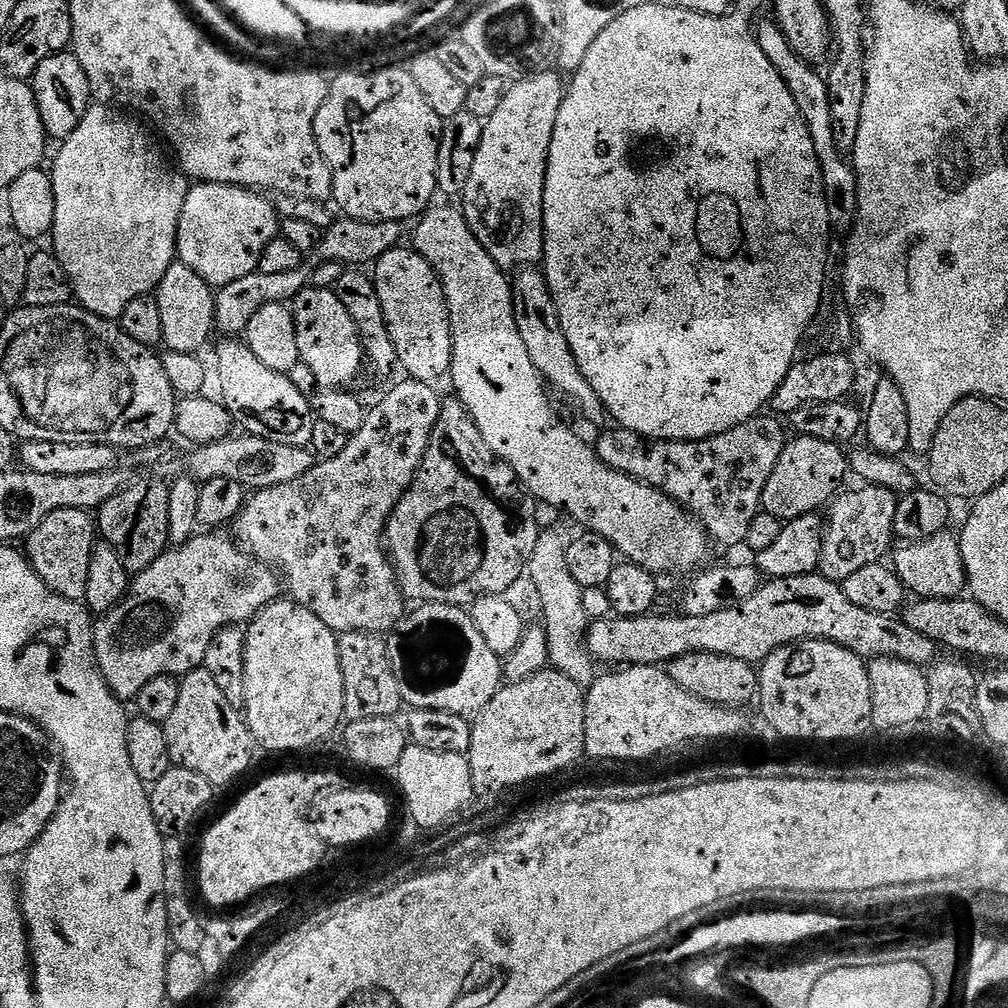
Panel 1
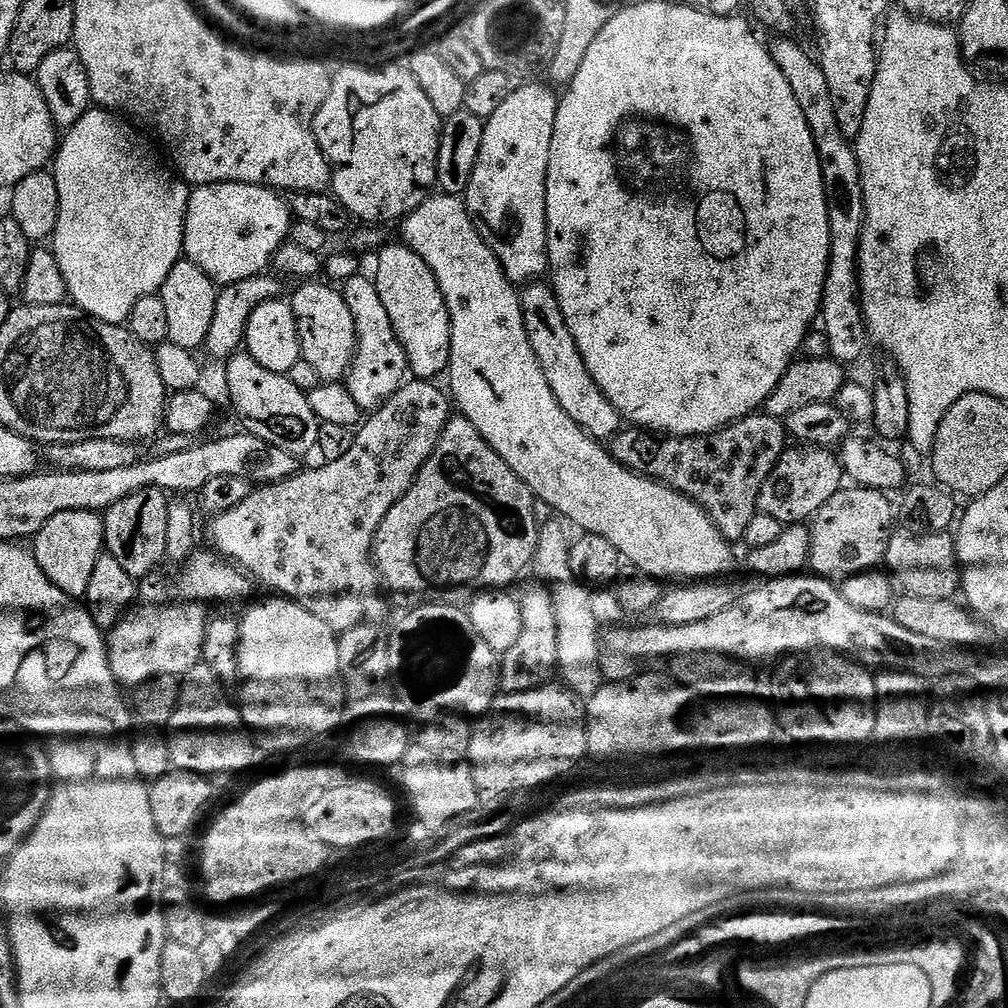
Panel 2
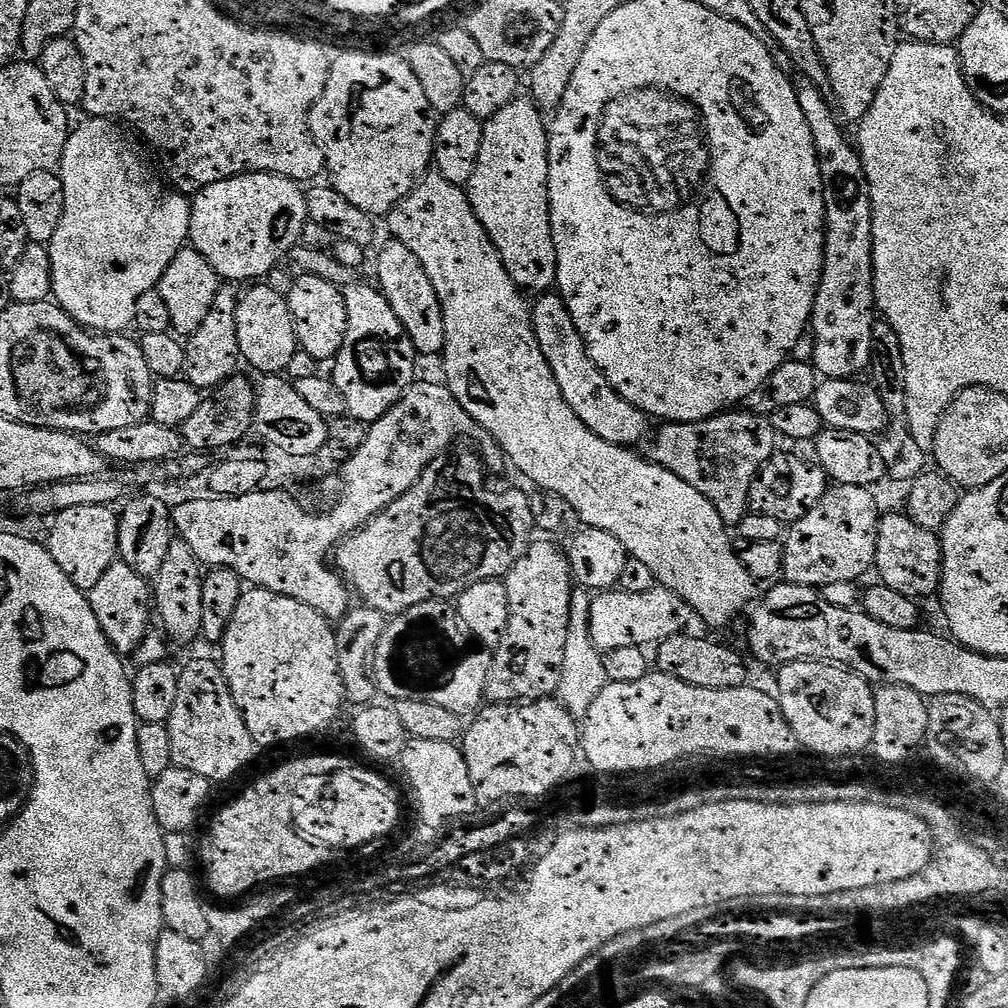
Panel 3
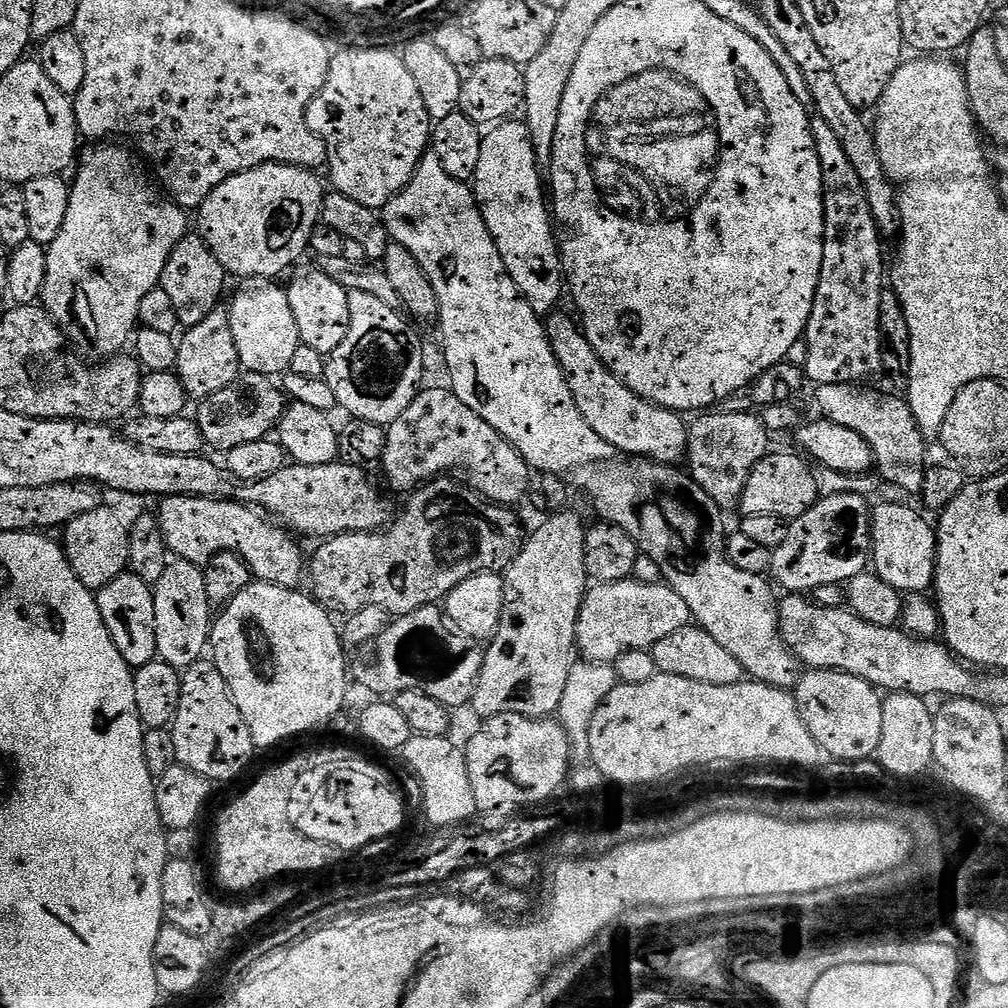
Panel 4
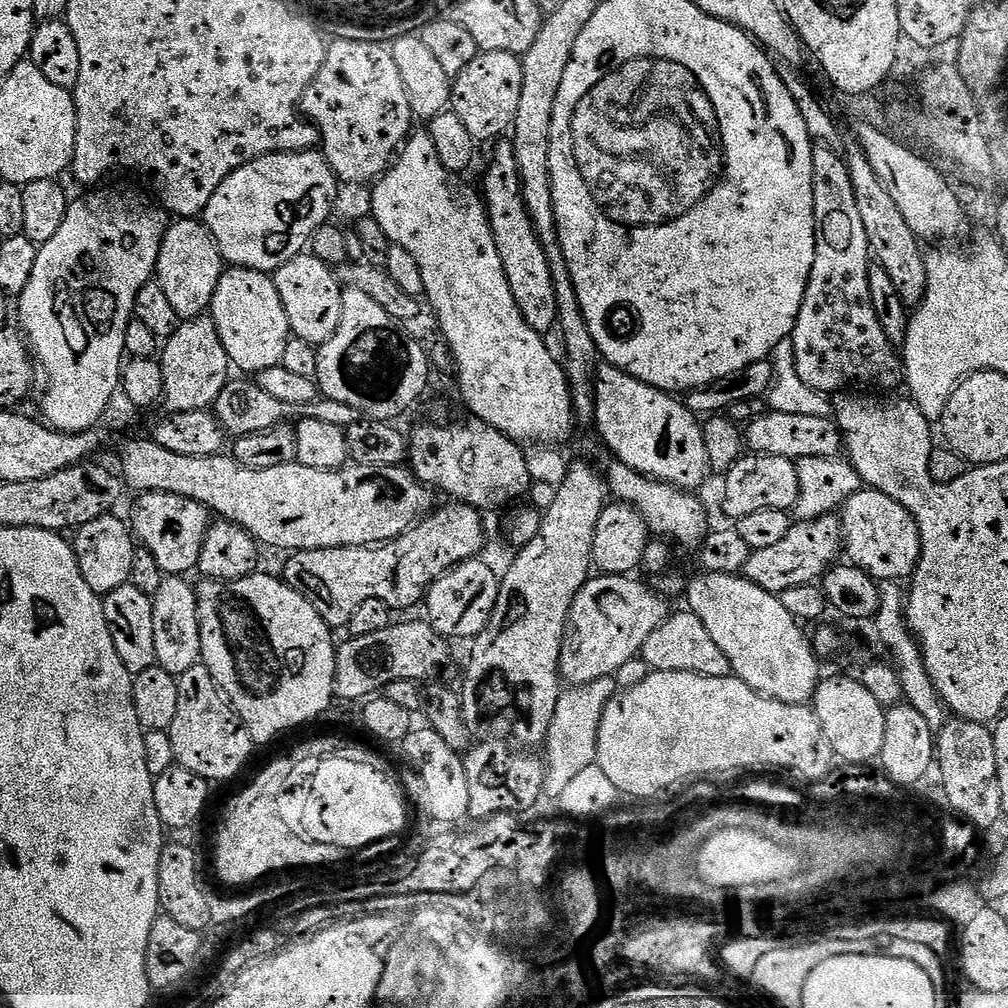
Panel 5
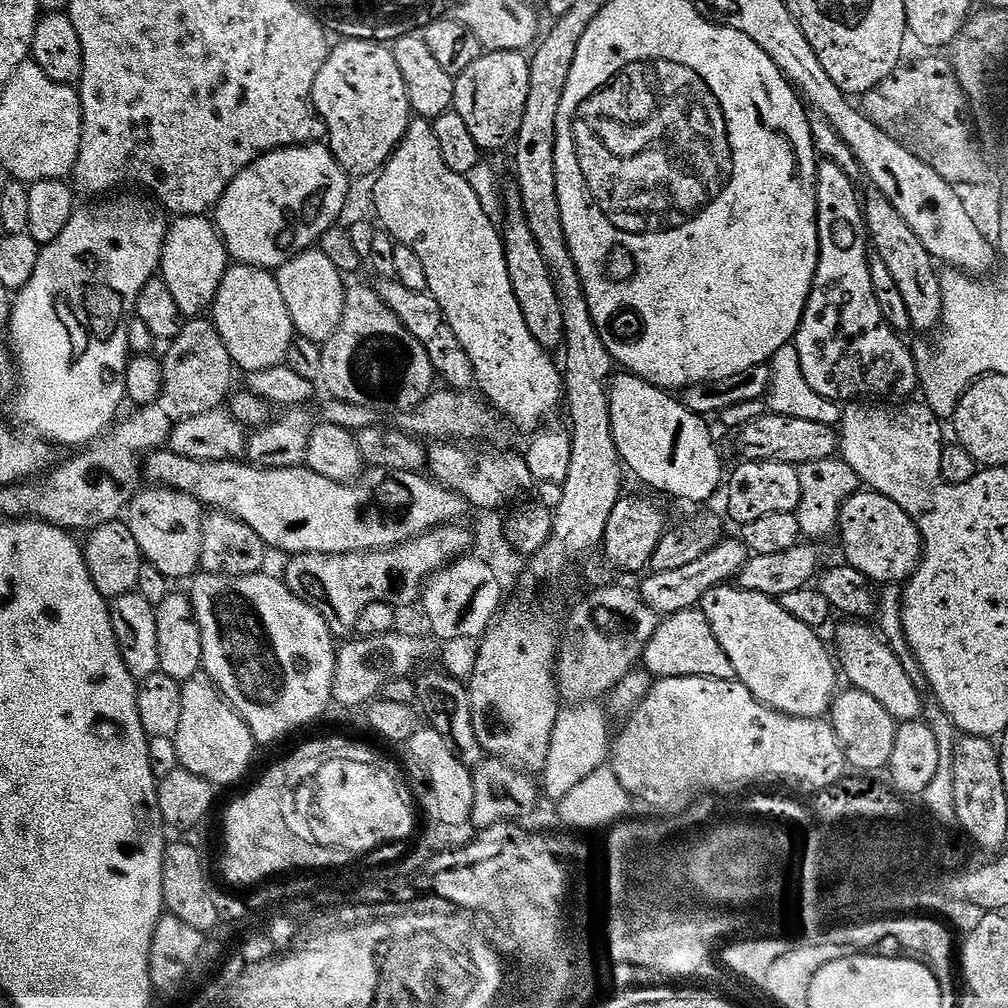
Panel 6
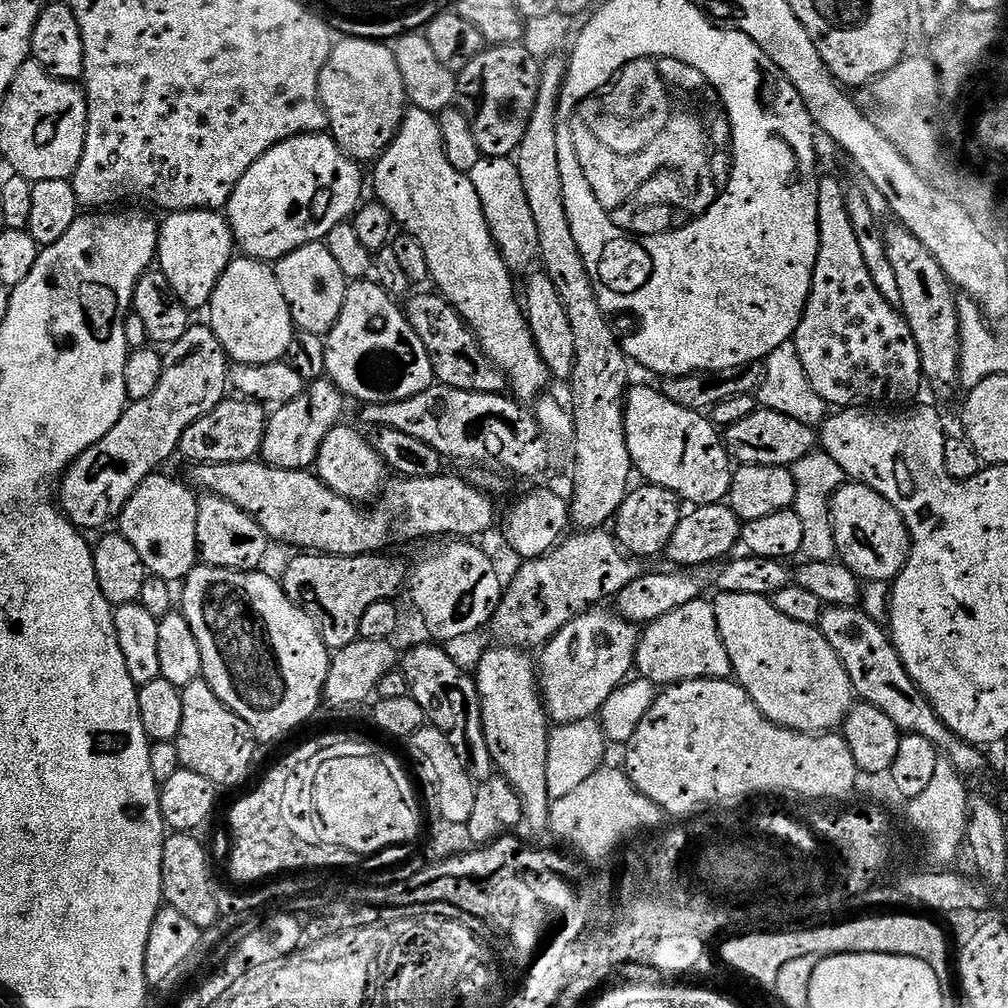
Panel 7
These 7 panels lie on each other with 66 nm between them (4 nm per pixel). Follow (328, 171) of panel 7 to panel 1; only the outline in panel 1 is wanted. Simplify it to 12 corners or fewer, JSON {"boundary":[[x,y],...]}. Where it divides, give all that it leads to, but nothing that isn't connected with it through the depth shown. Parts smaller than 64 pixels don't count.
{"boundary":[[193,183],[179,263],[213,290],[257,271],[282,228],[239,184]]}

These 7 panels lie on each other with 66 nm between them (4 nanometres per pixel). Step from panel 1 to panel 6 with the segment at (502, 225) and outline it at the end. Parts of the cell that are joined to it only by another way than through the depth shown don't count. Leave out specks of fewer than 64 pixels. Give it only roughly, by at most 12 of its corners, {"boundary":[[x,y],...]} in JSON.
{"boundary":[[523,218],[502,235],[514,298],[542,347],[564,342],[562,306]]}

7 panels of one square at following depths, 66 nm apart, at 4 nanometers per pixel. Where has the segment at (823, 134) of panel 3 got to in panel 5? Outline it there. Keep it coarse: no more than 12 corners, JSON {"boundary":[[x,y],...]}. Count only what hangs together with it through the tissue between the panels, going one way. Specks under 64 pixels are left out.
{"boundary":[[862,214],[818,224],[790,337],[798,378],[892,388]]}

